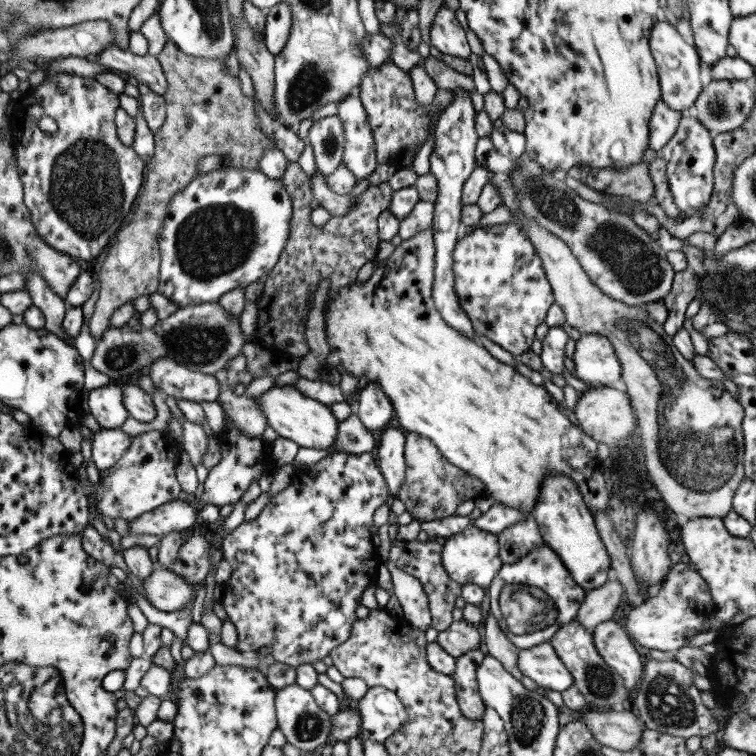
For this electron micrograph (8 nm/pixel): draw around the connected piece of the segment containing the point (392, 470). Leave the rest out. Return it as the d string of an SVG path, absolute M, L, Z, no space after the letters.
M387 427L377 442L377 467L391 497L397 498L399 486L405 478L404 432Z

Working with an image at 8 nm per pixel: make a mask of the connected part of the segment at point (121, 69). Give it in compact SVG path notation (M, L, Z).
M113 45L106 46L99 54L93 54L86 58L96 60L107 71L133 76L135 80L144 84L155 94L162 96L166 91L166 78L159 61L147 53L137 56L137 54L131 54L128 49L123 50Z

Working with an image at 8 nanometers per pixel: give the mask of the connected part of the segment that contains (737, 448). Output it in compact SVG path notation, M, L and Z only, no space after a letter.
M508 179L501 181L498 185L493 185L498 193L501 195L500 205L505 205L513 214L524 221L523 225L519 226L520 231L524 232L524 235L531 241L533 248L535 249L535 254L539 256L541 264L544 268L545 276L547 277L548 283L550 284L552 295L554 298L554 303L563 311L564 322L566 322L571 328L575 328L577 332L582 334L600 334L604 336L609 341L609 344L612 344L614 355L618 358L620 364L620 376L623 378L623 382L626 386L626 394L630 400L630 405L634 416L637 419L637 426L639 426L639 438L642 440L642 454L644 455L644 464L651 478L652 486L661 495L661 501L665 507L669 508L671 512L674 512L675 515L679 516L681 519L692 519L699 517L716 517L722 518L727 515L731 508L731 500L739 482L744 478L744 470L742 468L742 456L743 456L743 443L742 443L742 430L740 429L740 424L743 418L743 411L740 407L740 404L734 398L731 398L729 393L725 390L720 381L712 381L703 378L698 374L697 369L685 359L679 351L675 348L671 342L671 337L664 331L662 325L657 324L647 324L643 319L647 316L643 312L642 306L629 306L609 298L606 294L603 294L594 284L591 284L591 281L588 279L588 276L583 272L579 262L571 255L570 248L567 248L567 245L559 240L559 237L553 236L550 232L547 232L547 229L543 230L534 220L531 220L528 216L525 216L518 208L515 197L514 190L511 188L510 182Z

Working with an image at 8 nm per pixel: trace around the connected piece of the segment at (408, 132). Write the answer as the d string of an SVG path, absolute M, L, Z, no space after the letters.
M389 58L378 67L369 67L369 70L361 77L356 93L368 121L375 160L379 164L399 156L403 150L420 147L429 132L427 127L431 122L431 113L435 109L445 109L452 99L451 89L437 89L430 105L421 108L419 102L413 97L408 71L397 68Z

